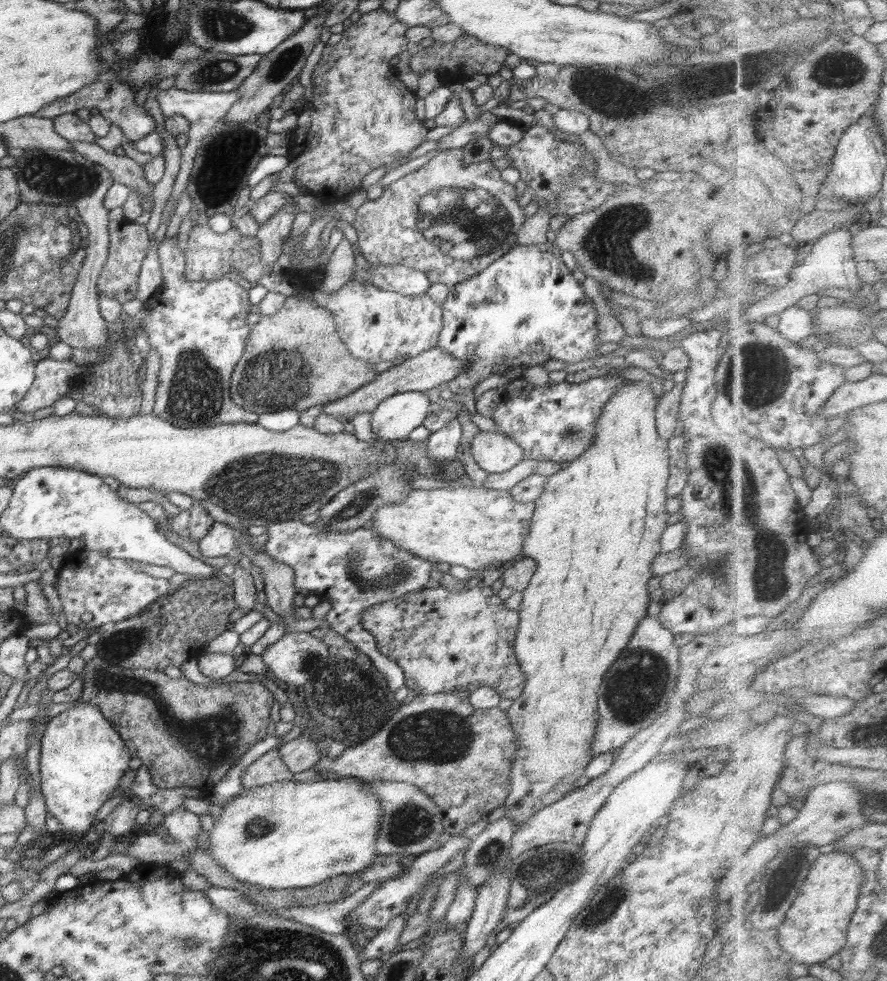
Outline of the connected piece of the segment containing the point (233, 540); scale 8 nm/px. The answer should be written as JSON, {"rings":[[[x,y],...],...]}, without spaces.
{"rings":[[[215,522],[202,539],[198,540],[201,554],[216,558],[232,553],[238,545],[235,530],[222,522]]]}

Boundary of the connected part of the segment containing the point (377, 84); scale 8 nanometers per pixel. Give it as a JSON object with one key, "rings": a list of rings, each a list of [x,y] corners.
{"rings":[[[380,8],[362,14],[342,33],[342,39],[336,45],[326,44],[323,48],[322,57],[311,76],[316,84],[313,99],[297,115],[287,156],[297,164],[295,178],[298,184],[322,204],[344,202],[362,188],[362,178],[366,174],[383,166],[404,164],[404,157],[425,141],[430,127],[425,127],[415,114],[417,95],[398,80],[395,66],[390,65],[394,56],[407,50],[409,40],[405,34],[408,27]]]}

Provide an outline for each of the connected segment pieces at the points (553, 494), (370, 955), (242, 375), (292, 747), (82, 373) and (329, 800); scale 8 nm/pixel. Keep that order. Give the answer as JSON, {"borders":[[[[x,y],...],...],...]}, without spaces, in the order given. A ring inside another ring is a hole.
{"borders":[[[[629,381],[628,384],[622,385],[622,388],[616,389],[610,396],[610,401],[606,402],[600,417],[598,417],[596,437],[590,443],[590,448],[582,451],[580,458],[570,462],[566,468],[561,468],[555,474],[549,476],[544,483],[544,491],[533,503],[535,509],[533,510],[530,532],[523,542],[522,557],[535,560],[537,568],[530,584],[522,590],[522,602],[518,610],[519,624],[513,644],[520,669],[526,673],[526,685],[522,695],[514,699],[514,704],[507,710],[514,733],[517,736],[516,739],[518,739],[519,750],[516,752],[513,761],[513,770],[508,776],[510,792],[506,796],[504,807],[505,815],[513,818],[517,826],[530,816],[538,813],[540,809],[562,799],[566,793],[574,790],[573,784],[576,779],[585,775],[586,766],[591,762],[591,747],[594,745],[596,733],[598,688],[602,685],[606,670],[612,666],[612,662],[626,648],[630,637],[634,636],[634,629],[638,628],[640,620],[648,615],[648,604],[653,598],[648,592],[648,581],[654,576],[652,562],[654,562],[656,555],[662,552],[660,537],[667,527],[666,519],[670,515],[665,508],[667,482],[668,477],[670,477],[670,454],[668,440],[662,439],[658,435],[658,429],[656,429],[655,410],[657,404],[656,394],[650,389],[650,384],[644,384],[642,381]]],[[[406,911],[394,917],[386,927],[378,931],[376,936],[370,938],[368,944],[362,948],[361,958],[363,960],[379,959],[382,958],[382,954],[390,952],[390,950],[399,944],[398,938],[400,938],[407,920],[408,914]]],[[[299,293],[289,296],[276,314],[262,315],[260,321],[252,327],[243,356],[231,376],[230,396],[238,406],[260,415],[284,409],[302,411],[318,404],[325,406],[342,400],[376,377],[378,371],[374,370],[374,364],[355,358],[343,344],[331,312],[314,302],[308,302]]],[[[300,735],[279,748],[282,761],[293,774],[309,770],[323,758],[315,741],[315,736],[304,738]]],[[[122,338],[114,340],[114,348],[104,358],[100,365],[76,365],[70,360],[52,360],[50,357],[40,360],[36,363],[32,388],[14,409],[24,413],[34,412],[53,406],[58,399],[68,396],[76,402],[83,400],[88,406],[94,406],[100,415],[110,418],[138,415],[142,406],[142,385],[138,381],[138,365],[131,360],[128,344]]],[[[332,778],[307,783],[278,781],[244,789],[230,799],[222,807],[220,817],[208,833],[208,851],[238,882],[274,890],[306,888],[339,874],[355,874],[366,870],[376,858],[375,843],[380,817],[382,806],[378,796],[374,796],[361,780]]]]}

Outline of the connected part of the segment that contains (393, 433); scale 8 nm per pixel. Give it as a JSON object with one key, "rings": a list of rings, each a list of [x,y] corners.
{"rings":[[[402,391],[394,393],[376,406],[372,413],[372,433],[382,441],[406,439],[410,432],[429,415],[432,409],[425,392]]]}

